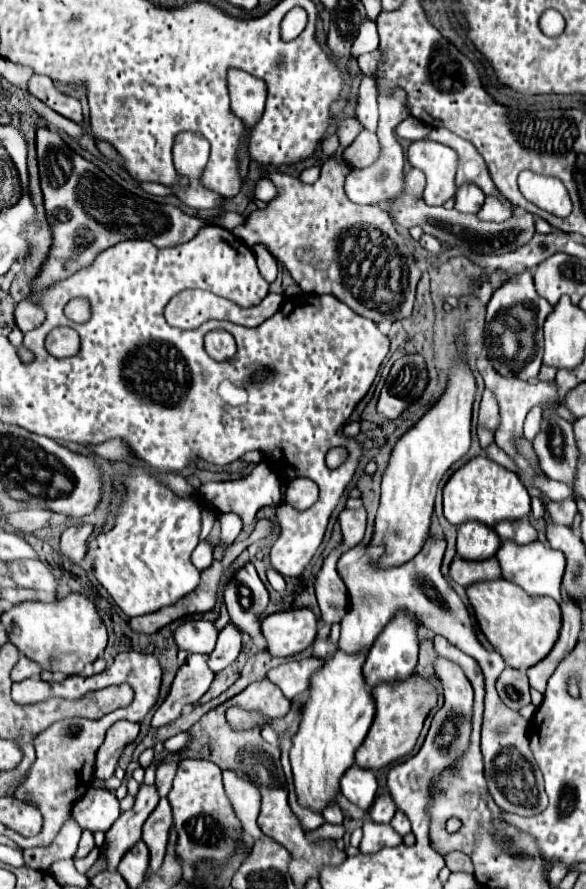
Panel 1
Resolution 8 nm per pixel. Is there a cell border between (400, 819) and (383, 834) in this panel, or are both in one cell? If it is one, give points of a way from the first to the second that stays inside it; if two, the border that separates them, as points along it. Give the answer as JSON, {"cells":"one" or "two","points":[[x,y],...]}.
{"cells":"two","points":[[389,824],[394,828],[394,831],[396,831],[398,835],[401,835],[405,838]]}

